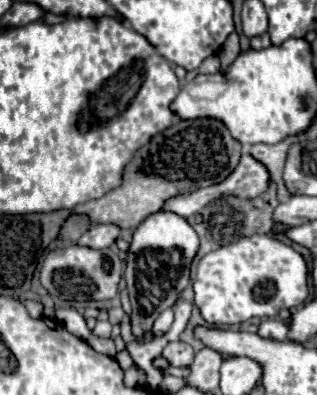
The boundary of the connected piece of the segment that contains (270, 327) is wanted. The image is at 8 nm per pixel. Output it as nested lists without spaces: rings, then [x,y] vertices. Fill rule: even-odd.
[[[264,319],[258,329],[260,337],[268,337],[276,341],[286,341],[286,333],[288,333],[288,325],[280,319]]]

